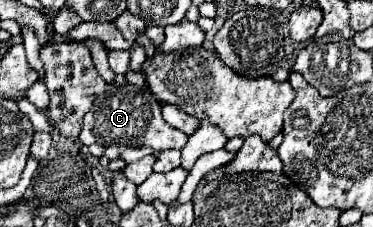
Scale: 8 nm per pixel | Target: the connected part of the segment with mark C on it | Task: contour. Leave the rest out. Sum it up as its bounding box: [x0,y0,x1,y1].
[79,84,185,152]

